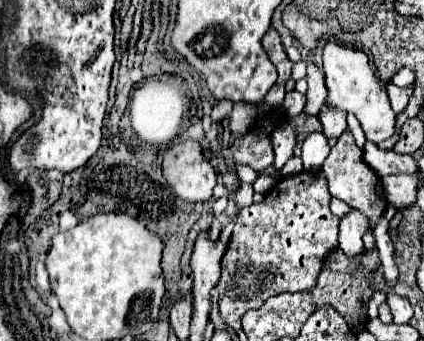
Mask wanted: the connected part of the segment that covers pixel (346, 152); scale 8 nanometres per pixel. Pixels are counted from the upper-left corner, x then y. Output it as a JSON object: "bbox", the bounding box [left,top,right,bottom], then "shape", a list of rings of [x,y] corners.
{"bbox":[323,134,387,230],"shape":[[[341,134],[339,142],[335,148],[331,148],[329,158],[323,164],[323,174],[327,176],[329,182],[329,192],[333,198],[339,198],[343,202],[347,202],[351,208],[363,212],[369,218],[369,228],[373,230],[377,220],[381,218],[381,214],[387,208],[387,200],[385,200],[385,192],[383,192],[383,184],[381,178],[365,164],[363,160],[363,150],[355,144],[353,134]]]}

